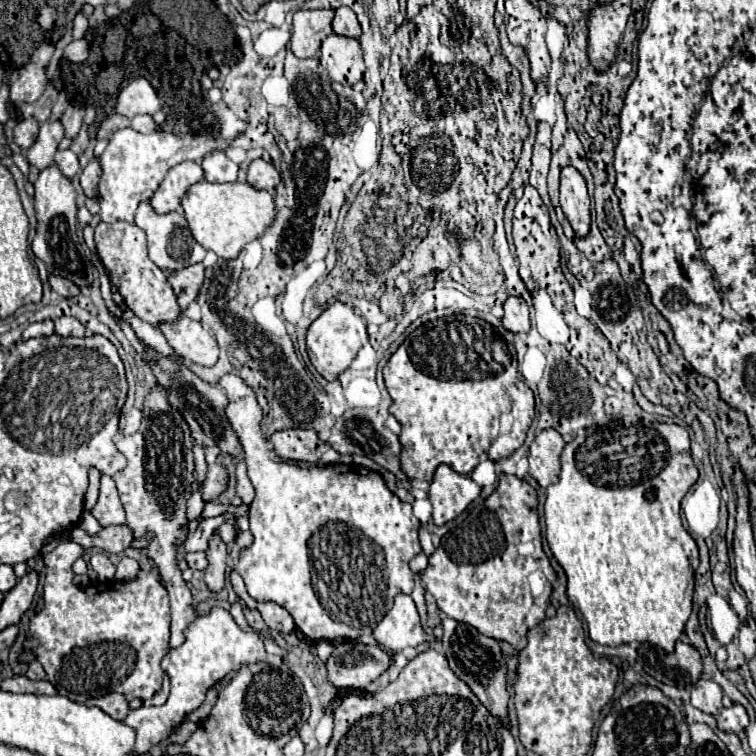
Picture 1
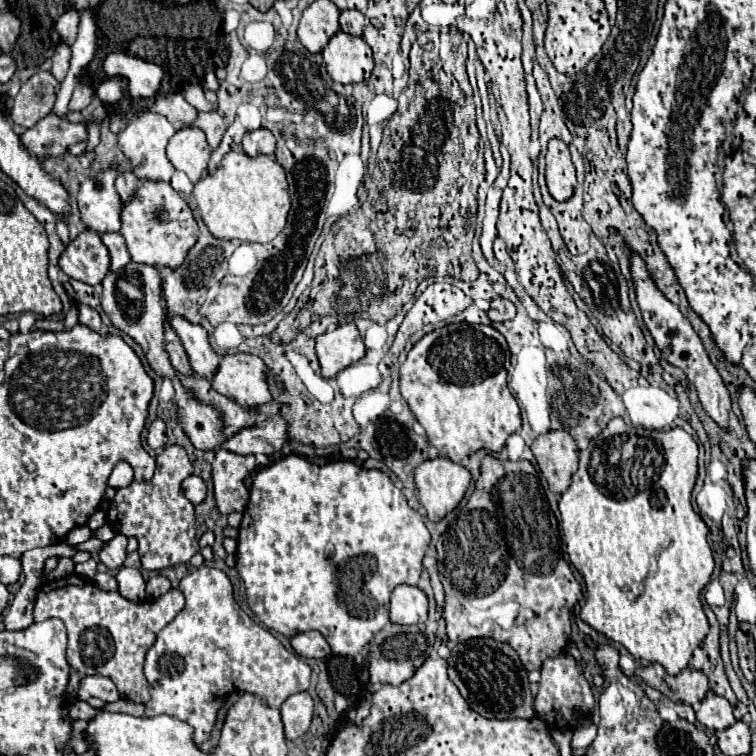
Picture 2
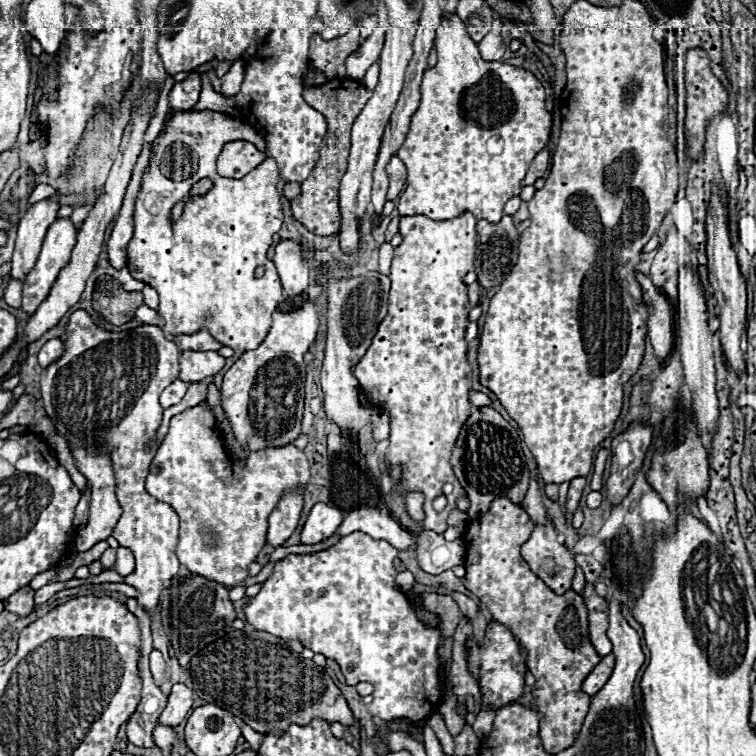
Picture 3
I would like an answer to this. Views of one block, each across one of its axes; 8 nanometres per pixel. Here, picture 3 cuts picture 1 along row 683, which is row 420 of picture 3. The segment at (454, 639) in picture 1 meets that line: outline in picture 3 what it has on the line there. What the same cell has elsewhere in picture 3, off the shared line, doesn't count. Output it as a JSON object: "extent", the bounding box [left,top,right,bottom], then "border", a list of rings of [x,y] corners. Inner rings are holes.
{"extent":[450,406,530,518],"border":[[[490,406],[474,410],[462,424],[460,436],[450,452],[450,464],[454,476],[470,498],[470,510],[466,512],[470,518],[480,516],[480,512],[484,514],[490,504],[502,496],[510,498],[514,504],[520,504],[528,492],[530,470],[520,446],[518,432]]]}

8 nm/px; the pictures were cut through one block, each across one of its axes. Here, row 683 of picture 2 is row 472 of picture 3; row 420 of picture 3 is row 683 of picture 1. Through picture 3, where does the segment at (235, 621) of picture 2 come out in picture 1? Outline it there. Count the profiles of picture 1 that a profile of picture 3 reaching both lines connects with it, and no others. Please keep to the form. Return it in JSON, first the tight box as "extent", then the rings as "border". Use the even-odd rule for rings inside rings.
{"extent":[124,606,268,754],"border":[[[222,606],[212,608],[208,614],[198,614],[194,620],[196,622],[190,626],[190,630],[184,630],[184,642],[178,648],[172,648],[162,658],[162,668],[170,676],[168,700],[162,706],[130,710],[130,714],[124,720],[128,726],[136,728],[136,754],[148,752],[150,746],[174,734],[182,720],[204,702],[206,692],[228,672],[238,672],[246,664],[266,662],[268,658],[262,638],[256,632],[240,630],[232,614]]]}

